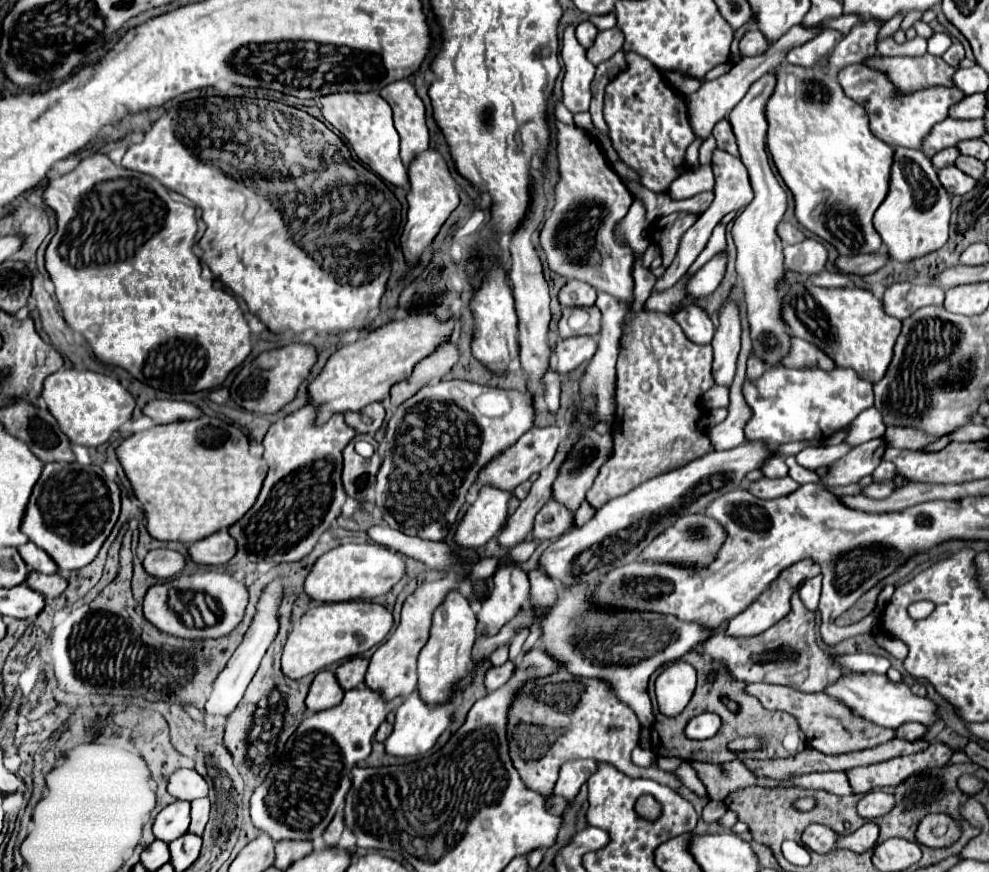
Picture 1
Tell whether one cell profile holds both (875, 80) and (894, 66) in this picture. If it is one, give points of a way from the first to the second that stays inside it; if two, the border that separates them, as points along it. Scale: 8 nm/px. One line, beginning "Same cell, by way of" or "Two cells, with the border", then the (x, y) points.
Two cells, with the border (866, 62), (867, 66), (873, 67), (875, 70), (886, 71), (887, 78), (891, 79), (891, 82), (894, 83), (897, 91)

